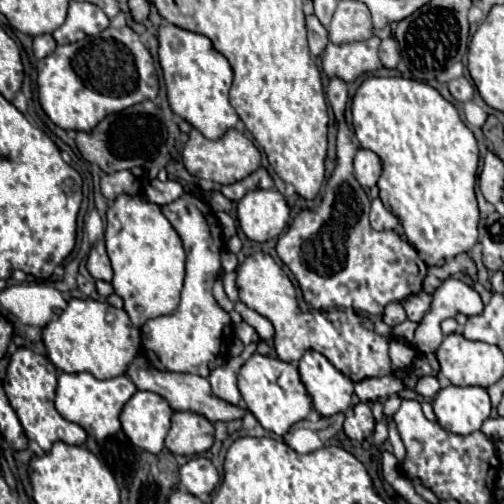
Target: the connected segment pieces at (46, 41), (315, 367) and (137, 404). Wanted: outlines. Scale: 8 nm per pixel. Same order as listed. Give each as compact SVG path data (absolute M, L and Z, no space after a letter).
M42 34L42 36L36 36L34 38L34 54L36 58L44 58L44 56L50 56L56 48L56 42L52 38L52 34Z
M308 350L302 356L298 370L318 414L334 416L348 410L348 406L352 404L354 382L340 370L336 370L326 356Z
M136 392L120 414L122 430L134 446L158 454L164 448L172 412L168 400L156 392Z

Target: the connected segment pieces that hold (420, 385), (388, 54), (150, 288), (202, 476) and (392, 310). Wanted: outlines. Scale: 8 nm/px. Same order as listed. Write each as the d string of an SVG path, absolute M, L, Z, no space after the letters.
M424 376L424 378L420 378L420 380L416 382L416 386L414 386L412 390L414 390L416 394L424 396L424 398L434 398L436 392L440 390L440 382L438 382L438 378Z
M394 38L382 40L382 44L380 44L380 60L382 60L382 64L386 68L396 68L398 66L398 58L400 58L400 54L398 54L396 40Z
M142 194L120 196L106 212L106 248L114 268L112 288L124 300L132 324L140 328L146 320L172 314L178 304L184 283L184 248L180 236L160 212Z
M192 458L188 460L182 468L180 468L180 484L192 494L192 496L208 496L216 484L220 482L218 470L214 468L214 464L204 458Z
M398 302L388 304L388 306L384 308L384 312L382 312L382 320L384 320L388 326L396 326L396 324L404 322L404 320L406 320L406 312L404 312L402 304L398 304Z

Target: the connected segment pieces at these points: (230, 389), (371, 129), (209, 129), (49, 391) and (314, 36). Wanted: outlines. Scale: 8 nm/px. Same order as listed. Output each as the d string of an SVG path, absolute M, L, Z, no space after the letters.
M250 344L250 346L244 348L244 352L240 356L230 358L226 364L222 364L222 366L212 370L208 382L212 386L212 392L218 398L222 398L222 400L226 400L230 404L238 404L240 402L242 396L240 396L240 390L238 390L238 384L236 384L236 376L238 376L240 366L252 356L254 350L256 350L256 346Z
M370 76L352 98L352 118L360 146L376 152L382 160L384 168L378 180L380 200L400 220L406 240L416 248L420 258L428 266L434 266L438 260L468 252L478 242L480 212L474 196L478 144L474 134L460 120L458 110L428 84L406 78Z
M174 24L160 26L158 38L160 64L164 70L164 82L172 112L188 120L208 140L222 138L240 120L228 102L228 90L232 86L232 68L228 60L212 48L212 42L206 36L182 30Z
M18 348L10 356L4 388L6 388L6 394L8 394L12 408L16 410L16 414L20 418L20 424L22 424L26 436L32 442L36 442L44 452L50 452L50 448L56 440L64 440L64 444L80 444L80 446L86 444L86 438L88 438L86 430L80 428L78 424L64 420L54 408L56 368L46 356L36 354L30 348Z
M306 16L306 26L308 26L308 44L310 44L312 56L322 56L328 44L326 28L316 20L316 16Z

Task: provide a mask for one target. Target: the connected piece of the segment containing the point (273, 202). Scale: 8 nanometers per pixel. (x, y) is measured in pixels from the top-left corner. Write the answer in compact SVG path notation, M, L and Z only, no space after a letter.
M254 190L238 202L242 232L254 242L278 238L290 218L290 206L278 190Z

